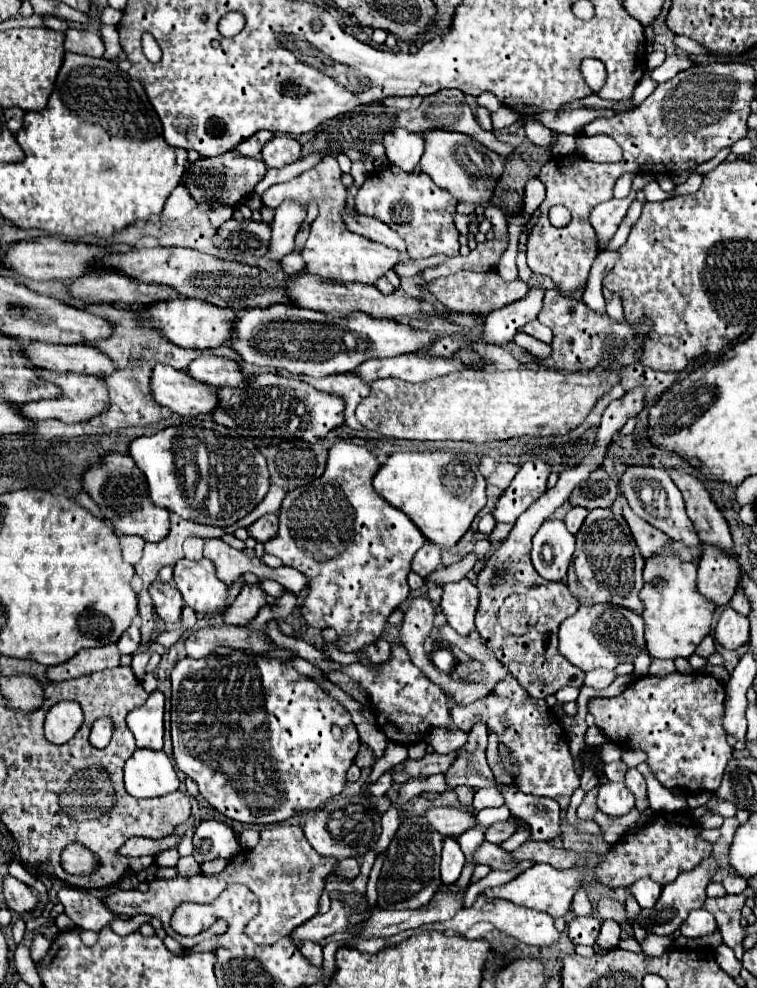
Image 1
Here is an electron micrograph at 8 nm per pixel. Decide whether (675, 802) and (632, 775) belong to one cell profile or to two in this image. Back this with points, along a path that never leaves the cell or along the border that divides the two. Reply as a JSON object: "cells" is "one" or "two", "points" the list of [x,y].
{"cells":"two","points":[[636,768],[644,775],[644,778],[646,779],[647,799],[649,802],[648,808]]}

